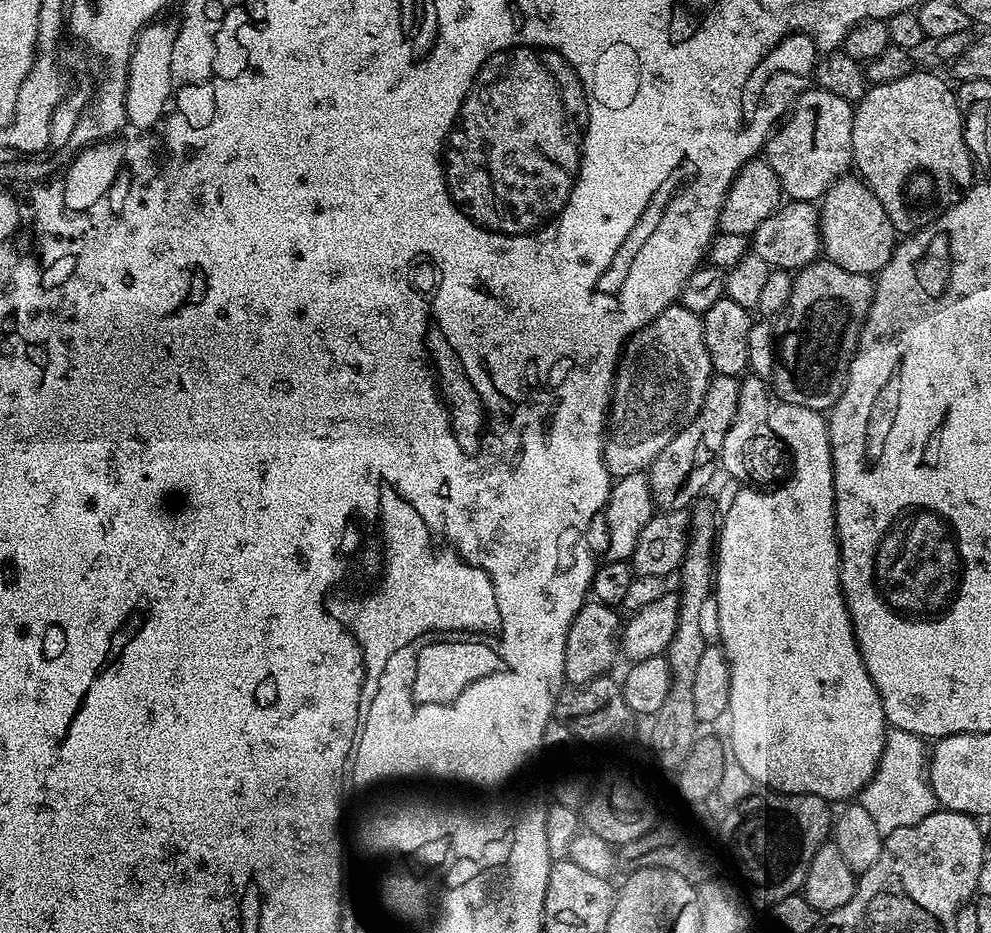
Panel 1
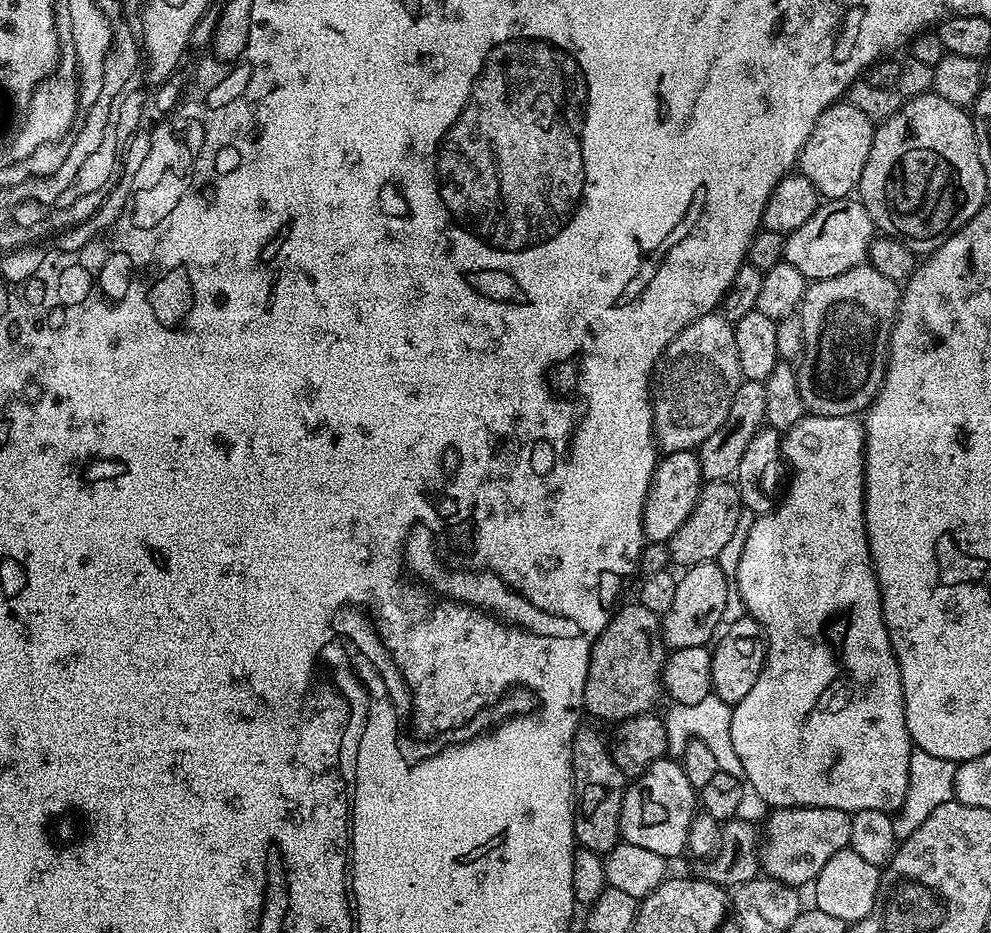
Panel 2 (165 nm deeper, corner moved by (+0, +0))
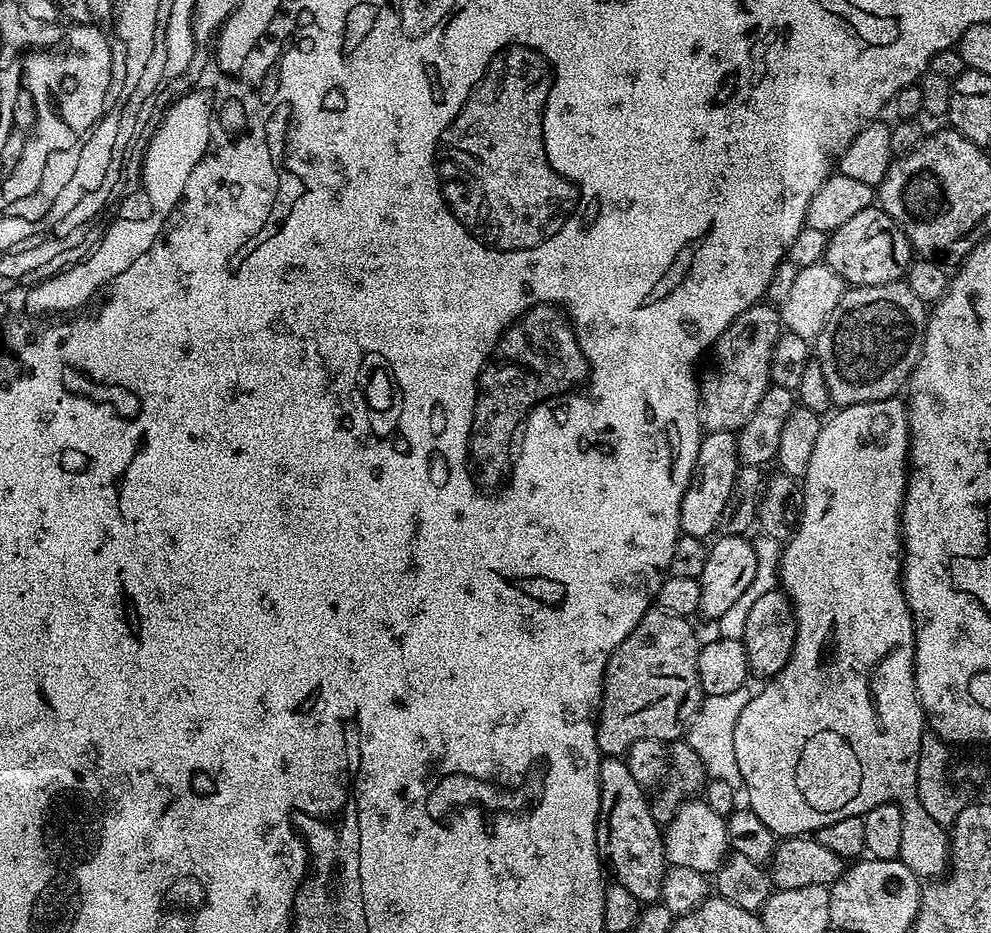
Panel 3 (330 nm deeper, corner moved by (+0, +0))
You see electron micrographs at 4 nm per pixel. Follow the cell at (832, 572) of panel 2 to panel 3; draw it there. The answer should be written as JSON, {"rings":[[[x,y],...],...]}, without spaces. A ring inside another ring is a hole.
{"rings":[[[900,398],[879,400],[878,402],[862,402],[849,404],[833,411],[820,425],[818,442],[814,442],[814,450],[810,450],[810,462],[802,477],[804,503],[800,505],[800,518],[795,525],[790,539],[783,545],[778,565],[778,584],[792,604],[792,613],[796,615],[796,637],[794,650],[782,666],[777,676],[771,677],[768,684],[738,714],[738,722],[734,726],[734,754],[738,758],[738,770],[742,770],[744,779],[743,791],[748,791],[747,807],[769,828],[778,838],[790,836],[807,836],[819,834],[823,828],[834,822],[842,822],[842,818],[863,816],[874,810],[874,806],[882,806],[900,802],[902,822],[902,846],[899,859],[910,866],[913,874],[921,878],[940,878],[945,875],[950,864],[950,836],[945,825],[940,824],[920,805],[915,795],[909,794],[916,786],[918,770],[918,750],[922,738],[926,735],[926,713],[916,693],[916,667],[914,666],[914,650],[916,649],[916,628],[912,625],[912,615],[908,602],[904,597],[902,583],[902,531],[901,509],[904,507],[904,491],[908,485],[908,409],[905,401]]]}

